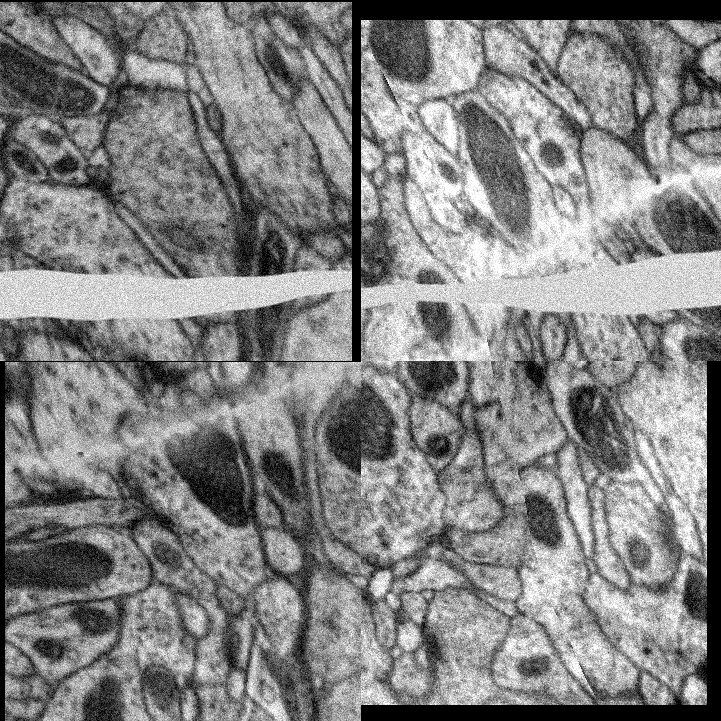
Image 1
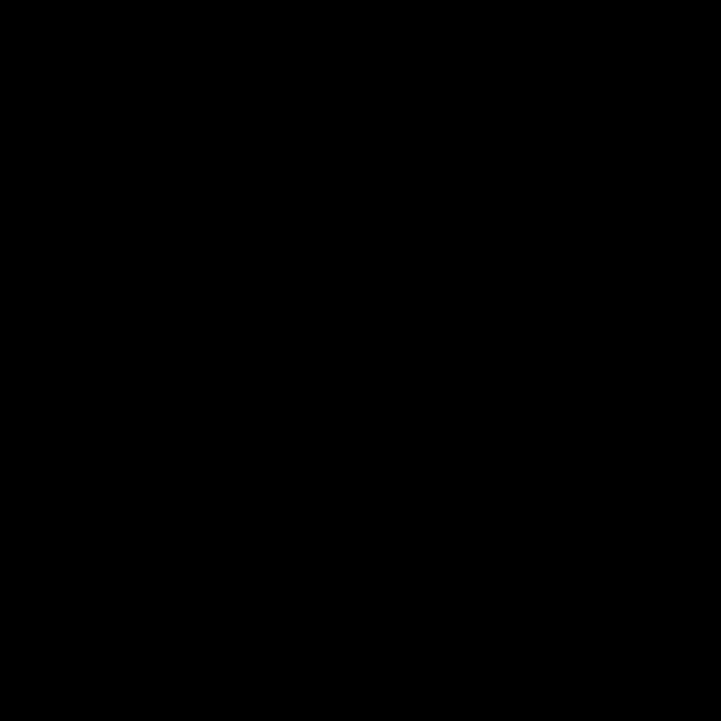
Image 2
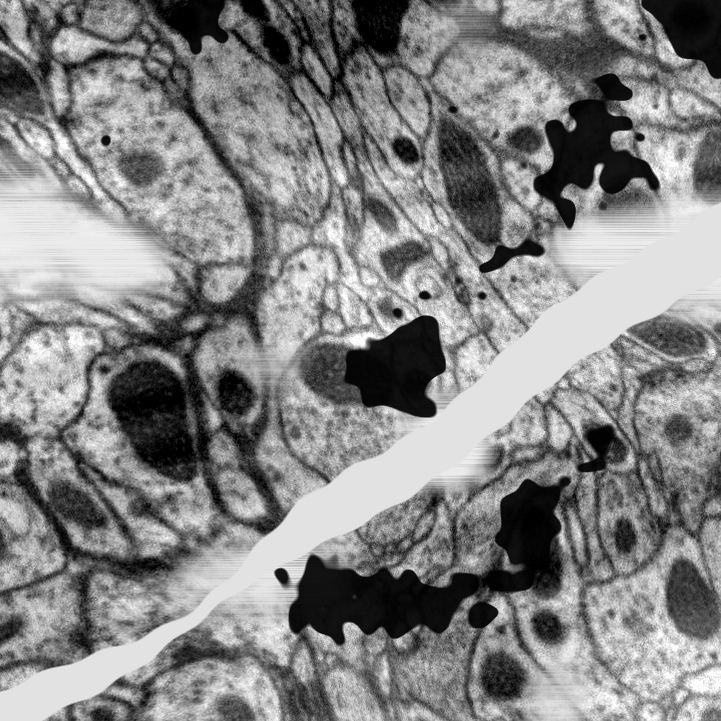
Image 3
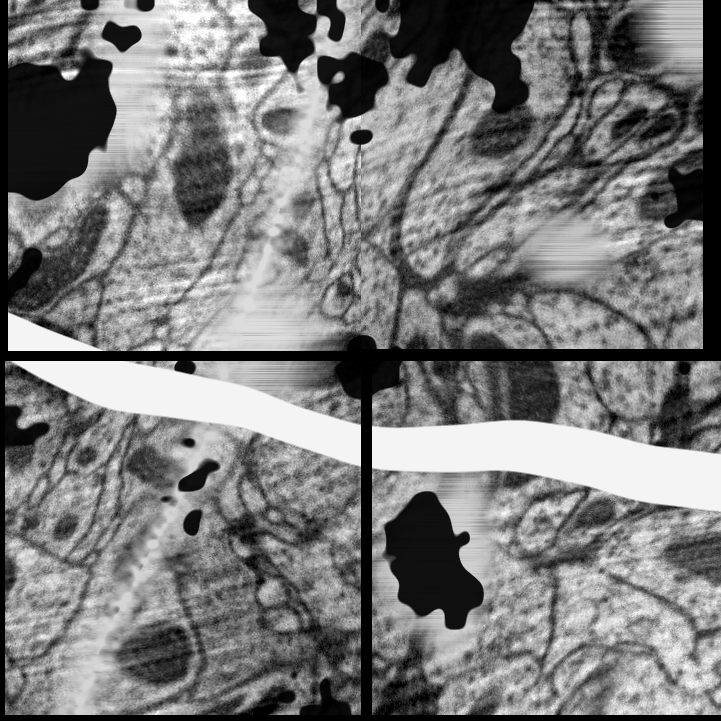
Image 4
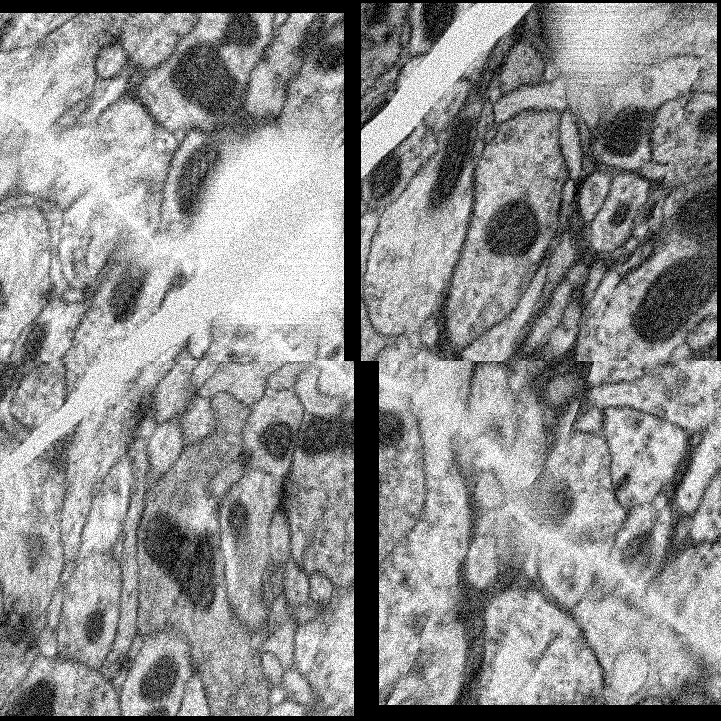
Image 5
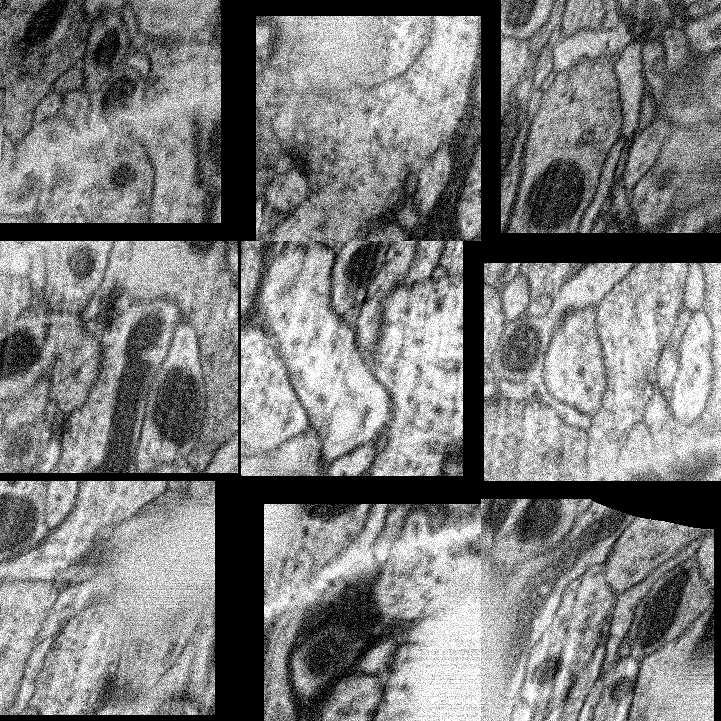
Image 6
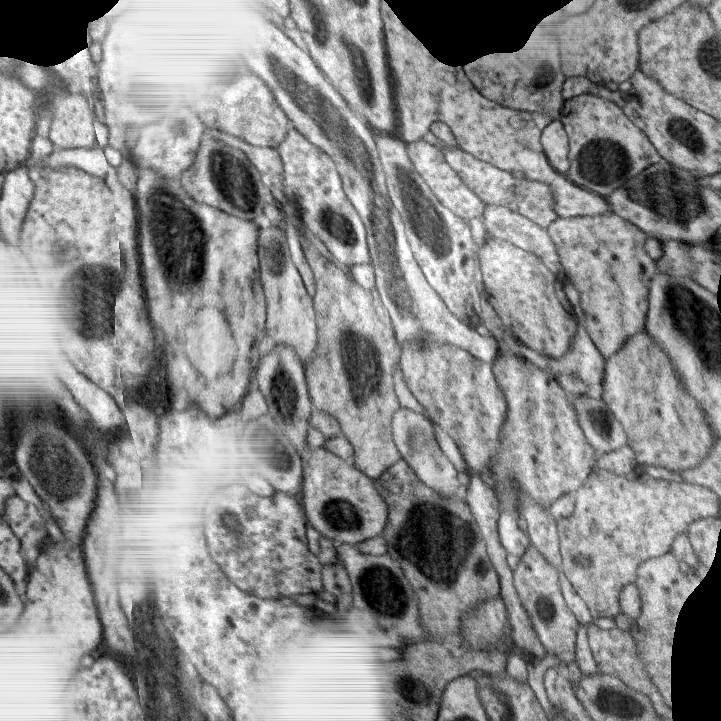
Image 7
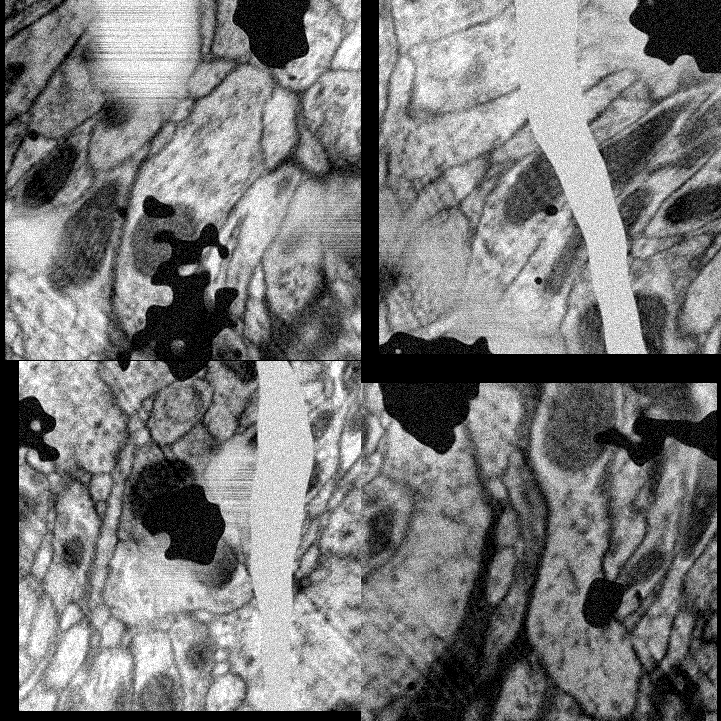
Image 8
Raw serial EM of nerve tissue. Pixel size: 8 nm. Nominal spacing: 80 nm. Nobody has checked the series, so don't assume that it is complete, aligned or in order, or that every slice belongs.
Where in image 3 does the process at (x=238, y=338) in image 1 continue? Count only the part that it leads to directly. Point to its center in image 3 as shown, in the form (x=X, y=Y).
(x=223, y=285)

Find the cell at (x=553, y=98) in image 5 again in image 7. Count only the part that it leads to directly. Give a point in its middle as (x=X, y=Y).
(x=95, y=162)

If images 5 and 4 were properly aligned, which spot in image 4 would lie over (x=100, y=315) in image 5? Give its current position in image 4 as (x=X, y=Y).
(x=171, y=213)

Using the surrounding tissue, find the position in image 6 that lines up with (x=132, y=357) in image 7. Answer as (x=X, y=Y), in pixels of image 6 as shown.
(x=283, y=565)

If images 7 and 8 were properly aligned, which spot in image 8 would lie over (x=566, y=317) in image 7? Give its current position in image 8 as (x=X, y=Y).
(x=387, y=305)

